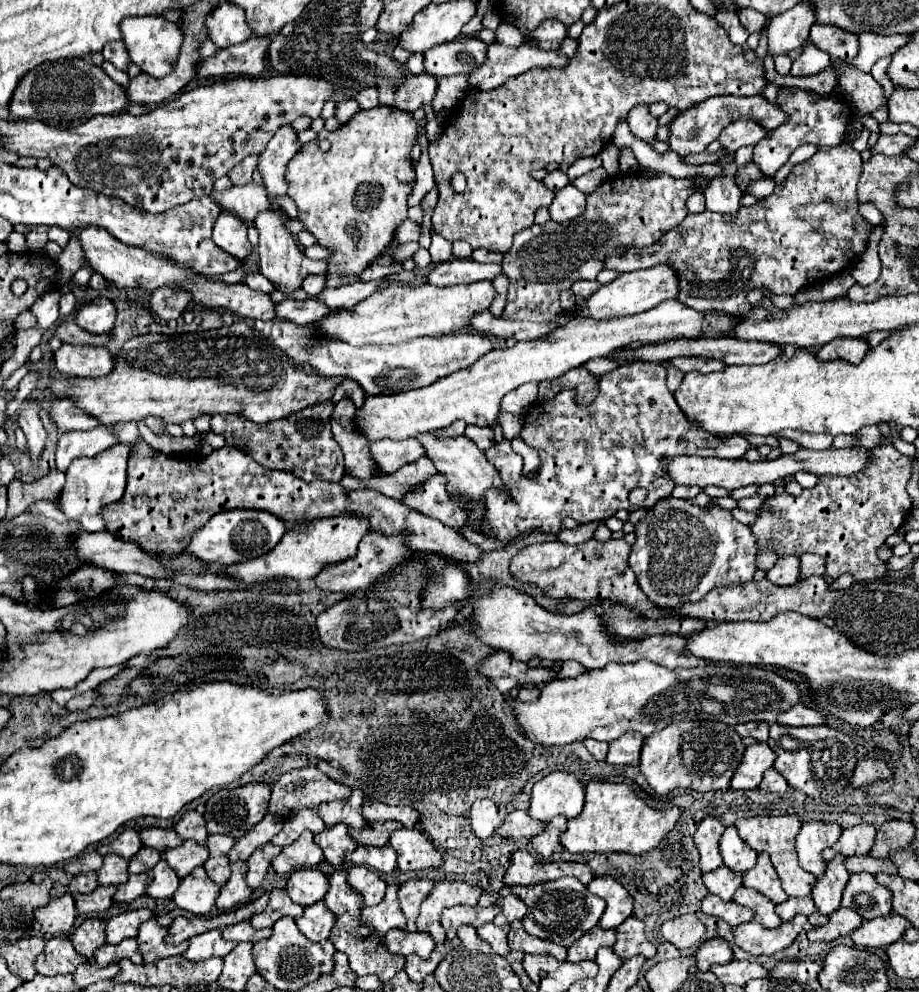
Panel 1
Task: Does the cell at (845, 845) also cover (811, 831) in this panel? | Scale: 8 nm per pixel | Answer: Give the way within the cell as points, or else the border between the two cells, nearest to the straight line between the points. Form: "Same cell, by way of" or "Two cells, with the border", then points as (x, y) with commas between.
Two cells, with the border (827, 863), (822, 856), (822, 852), (838, 841), (843, 829)

